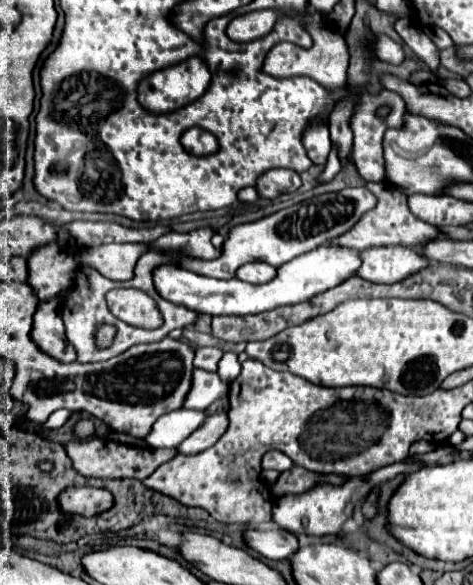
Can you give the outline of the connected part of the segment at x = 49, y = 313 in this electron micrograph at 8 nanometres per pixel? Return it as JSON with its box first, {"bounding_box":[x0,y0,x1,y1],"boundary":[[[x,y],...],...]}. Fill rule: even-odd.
{"bounding_box":[31,289,77,363],"boundary":[[[67,289],[57,293],[53,299],[47,299],[45,303],[37,305],[31,339],[33,339],[33,343],[37,343],[37,347],[43,353],[53,355],[53,359],[57,359],[57,361],[71,363],[77,359],[77,353],[73,351],[73,345],[65,337],[63,320],[59,311],[59,305],[61,305],[65,293],[67,293]]]}

